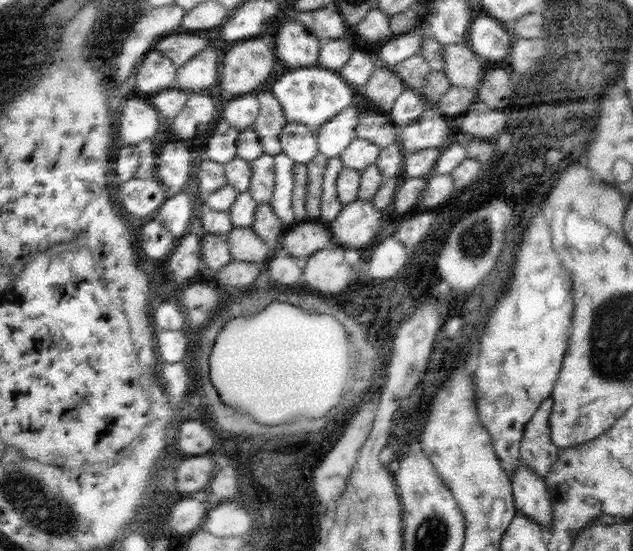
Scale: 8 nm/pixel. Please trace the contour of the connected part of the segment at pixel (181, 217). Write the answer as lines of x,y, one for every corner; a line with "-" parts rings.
175,194
175,196
166,199
154,217
169,229
171,235
179,239
189,229
195,205
193,196

